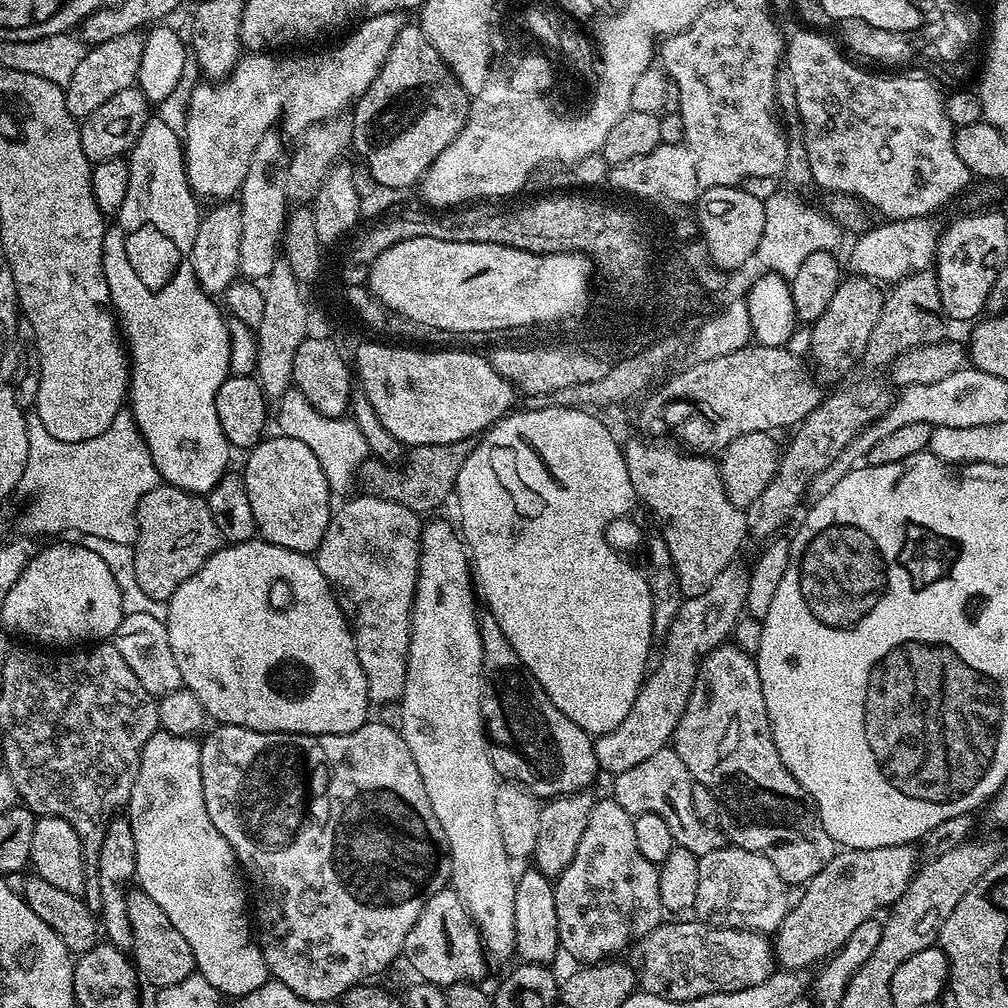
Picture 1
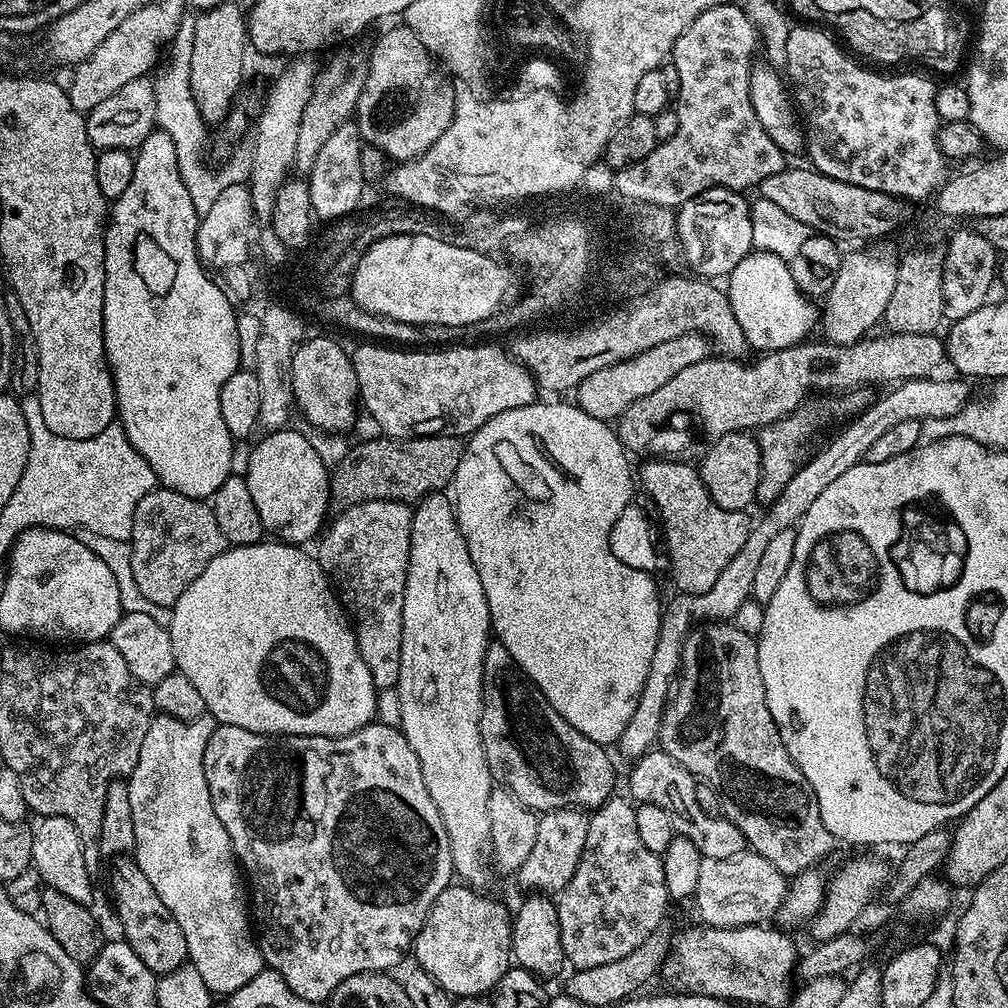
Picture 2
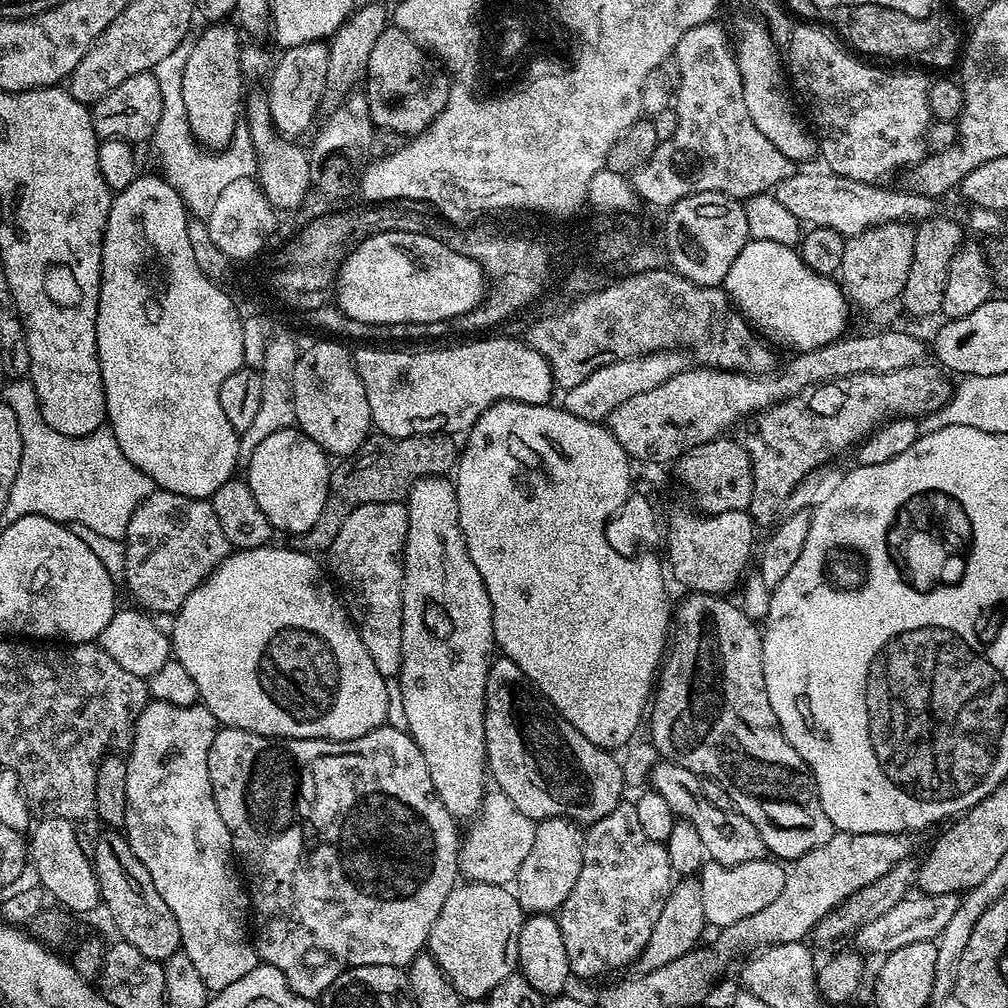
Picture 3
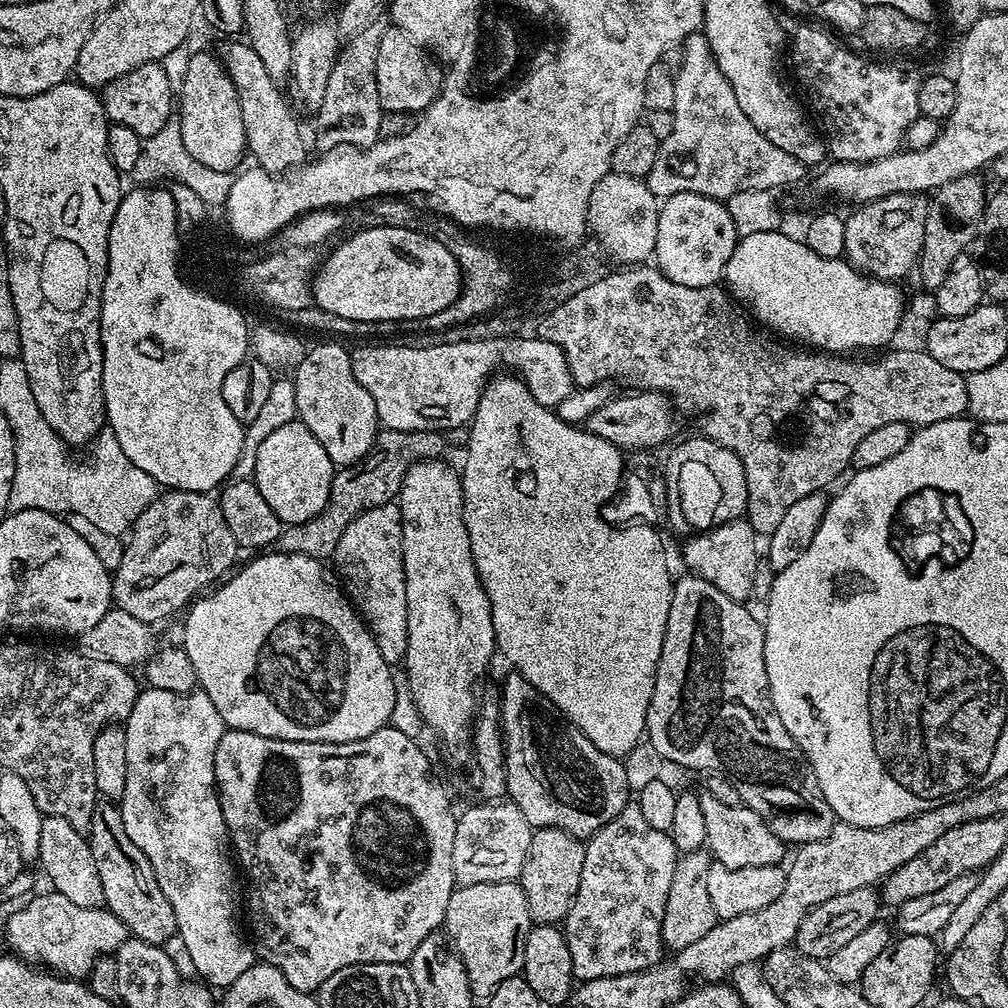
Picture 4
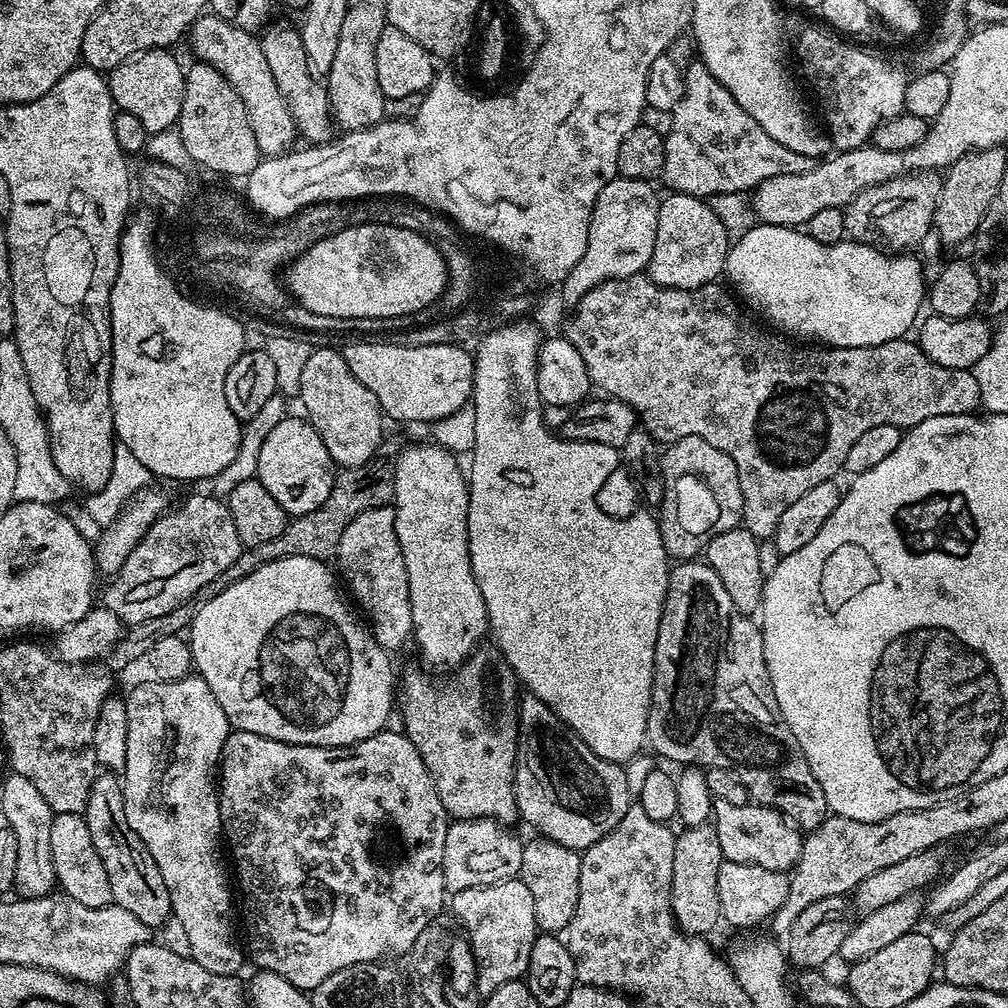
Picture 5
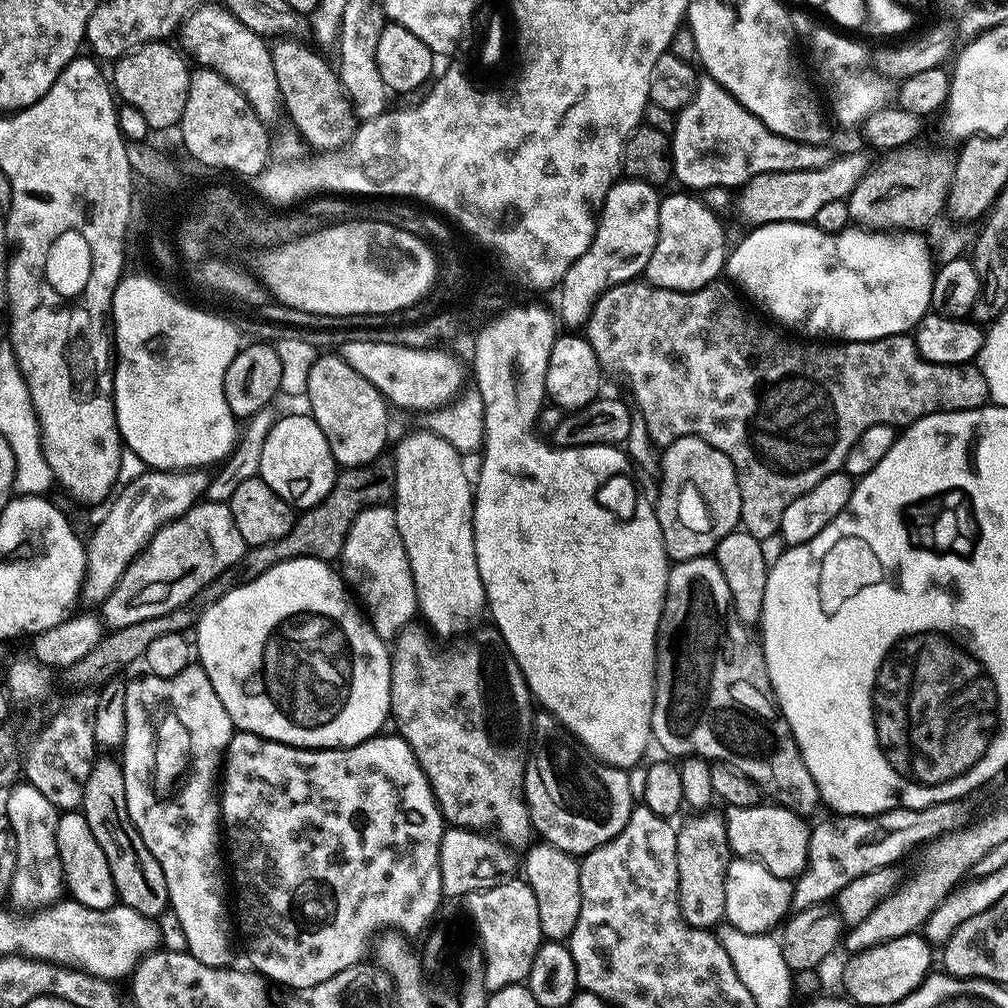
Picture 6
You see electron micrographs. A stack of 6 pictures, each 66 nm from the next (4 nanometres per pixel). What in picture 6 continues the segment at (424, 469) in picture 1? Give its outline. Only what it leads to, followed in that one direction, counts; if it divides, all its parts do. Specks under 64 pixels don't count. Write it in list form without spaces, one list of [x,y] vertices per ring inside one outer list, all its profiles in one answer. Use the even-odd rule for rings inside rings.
[[[381,458],[357,468],[344,468],[337,475],[336,481],[329,487],[326,498],[315,501],[310,508],[303,509],[292,523],[292,528],[286,530],[286,534],[282,534],[282,538],[278,538],[274,542],[245,547],[242,558],[238,558],[238,562],[234,562],[234,566],[222,570],[222,574],[218,574],[218,578],[214,578],[214,582],[206,582],[206,586],[202,586],[202,590],[198,590],[198,594],[194,594],[194,598],[190,598],[190,602],[186,602],[189,626],[195,629],[196,623],[200,621],[200,615],[210,606],[214,606],[214,602],[226,598],[226,594],[230,594],[230,590],[234,590],[246,582],[254,582],[254,578],[262,578],[262,574],[266,574],[266,570],[270,570],[282,562],[290,562],[298,558],[314,558],[325,562],[335,561],[344,549],[346,534],[350,530],[354,518],[358,518],[358,514],[362,514],[362,510],[377,508],[379,504],[388,504],[393,499],[395,487],[396,466],[391,459]]]

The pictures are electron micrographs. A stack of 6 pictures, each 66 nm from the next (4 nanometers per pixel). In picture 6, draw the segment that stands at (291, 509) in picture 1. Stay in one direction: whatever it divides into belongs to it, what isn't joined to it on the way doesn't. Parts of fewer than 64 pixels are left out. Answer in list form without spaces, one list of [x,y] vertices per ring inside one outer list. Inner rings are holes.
[[[311,415],[284,416],[273,423],[270,434],[262,446],[260,476],[283,500],[294,502],[297,509],[312,507],[313,503],[326,498],[329,487],[336,481],[338,465],[326,442],[326,434]]]

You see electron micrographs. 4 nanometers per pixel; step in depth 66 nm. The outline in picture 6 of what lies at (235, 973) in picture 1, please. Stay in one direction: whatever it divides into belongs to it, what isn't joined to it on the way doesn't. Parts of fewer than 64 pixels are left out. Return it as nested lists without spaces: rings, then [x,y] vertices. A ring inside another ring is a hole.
[[[196,662],[189,664],[186,670],[174,674],[170,678],[144,674],[141,680],[131,681],[129,679],[125,683],[124,689],[126,690],[126,734],[122,745],[122,753],[124,752],[122,767],[124,769],[124,781],[126,782],[126,806],[130,810],[130,822],[134,822],[138,834],[142,834],[142,842],[146,842],[146,850],[150,850],[150,854],[154,854],[154,858],[158,858],[158,866],[162,866],[162,874],[166,878],[168,902],[174,910],[174,914],[178,914],[180,936],[186,945],[186,951],[194,958],[198,958],[198,962],[206,962],[206,966],[227,968],[233,963],[232,952],[228,949],[230,908],[229,905],[228,908],[224,905],[226,876],[225,873],[224,876],[220,873],[222,856],[221,853],[220,856],[216,853],[216,840],[218,844],[218,837],[222,832],[220,802],[218,799],[218,773],[221,771],[222,761],[228,750],[228,743],[232,741],[234,735],[232,719],[230,714],[226,714],[226,706],[222,706],[222,702],[218,702],[218,694],[214,694],[214,686],[210,686],[210,678],[206,674],[206,670]]]

